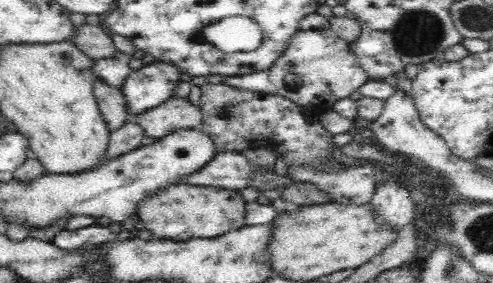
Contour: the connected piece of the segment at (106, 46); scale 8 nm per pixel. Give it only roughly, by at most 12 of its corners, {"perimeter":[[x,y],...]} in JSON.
{"perimeter":[[85,23],[70,41],[95,60],[118,51],[108,30]]}

